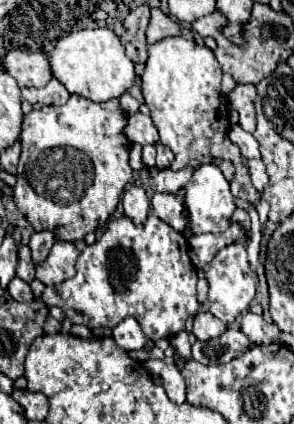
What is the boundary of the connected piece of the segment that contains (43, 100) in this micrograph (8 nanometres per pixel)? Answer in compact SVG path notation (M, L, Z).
M52 78L44 88L24 88L22 100L28 100L30 104L42 104L42 106L60 106L66 104L70 98L68 90Z

